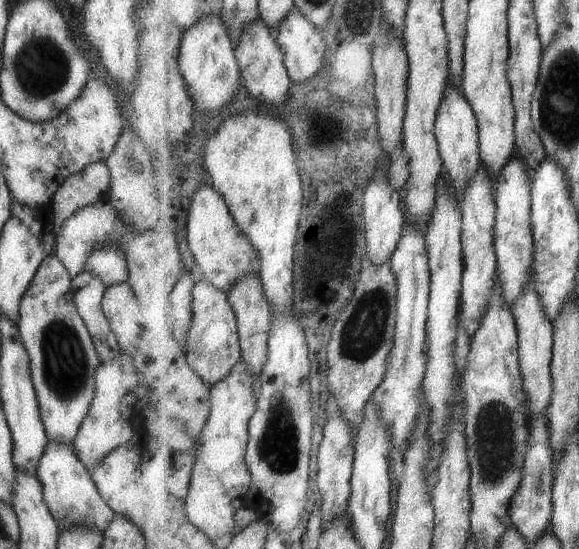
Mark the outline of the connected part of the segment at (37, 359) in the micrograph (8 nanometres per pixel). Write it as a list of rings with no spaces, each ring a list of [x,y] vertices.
[[[51,254],[42,259],[32,281],[28,283],[26,291],[20,297],[16,327],[29,358],[29,373],[45,435],[54,441],[71,443],[82,417],[86,415],[86,411],[90,407],[92,389],[94,389],[92,375],[94,375],[94,369],[98,367],[99,358],[92,347],[90,335],[88,335],[82,319],[76,313],[72,292],[70,292],[70,277],[66,273],[66,269],[62,267],[62,263]]]

